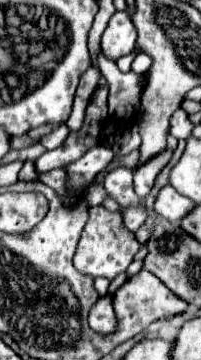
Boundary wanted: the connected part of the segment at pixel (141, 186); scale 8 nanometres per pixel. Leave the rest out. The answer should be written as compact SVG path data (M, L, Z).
M163 150L161 154L157 154L157 158L151 158L145 166L141 166L141 168L135 170L133 188L135 188L135 194L139 198L145 198L151 192L157 176L159 176L159 172L169 164L169 160L171 160L171 152Z

